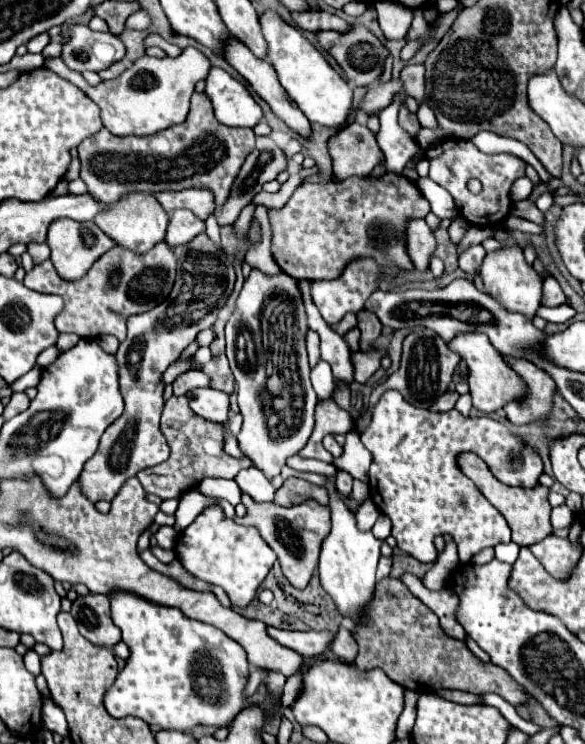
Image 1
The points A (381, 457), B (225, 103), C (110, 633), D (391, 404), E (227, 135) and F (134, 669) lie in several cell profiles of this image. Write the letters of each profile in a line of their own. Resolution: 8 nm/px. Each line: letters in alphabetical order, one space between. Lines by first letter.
A D
B
C
E
F

